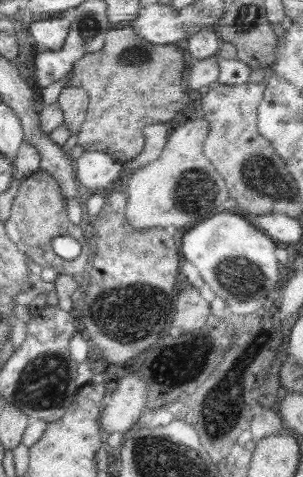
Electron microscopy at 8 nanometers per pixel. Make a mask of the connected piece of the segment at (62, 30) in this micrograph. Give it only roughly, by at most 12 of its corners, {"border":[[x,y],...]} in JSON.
{"border":[[64,16],[28,26],[29,42],[39,49],[61,50],[69,34]]}

